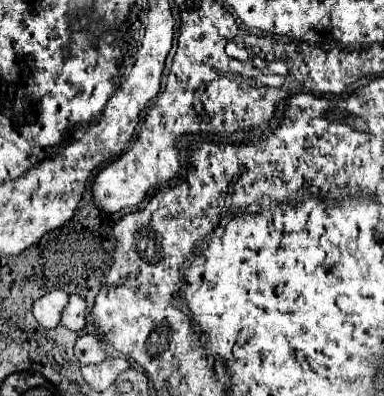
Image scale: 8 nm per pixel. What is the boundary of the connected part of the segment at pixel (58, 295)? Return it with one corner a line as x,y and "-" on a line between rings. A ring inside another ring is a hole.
54,289
50,293
46,293
42,299
38,299
34,303
34,317
36,321
46,327
46,329
54,329
60,325
60,319
62,319
62,309
66,307
66,301
68,301
68,295
60,289

